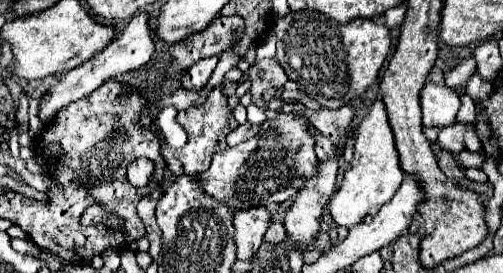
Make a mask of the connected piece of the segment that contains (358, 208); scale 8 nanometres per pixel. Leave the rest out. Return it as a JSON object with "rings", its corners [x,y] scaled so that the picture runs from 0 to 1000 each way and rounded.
{"rings":[[[746,363],[734,421],[714,451],[706,480],[706,568],[682,634],[682,670],[674,700],[654,736],[658,795],[670,824],[682,824],[690,839],[718,817],[718,802],[734,788],[742,758],[769,744],[785,714],[785,700],[797,685],[801,641],[805,634],[797,619],[793,553],[785,538],[785,495],[773,458],[765,377],[761,363]]]}

